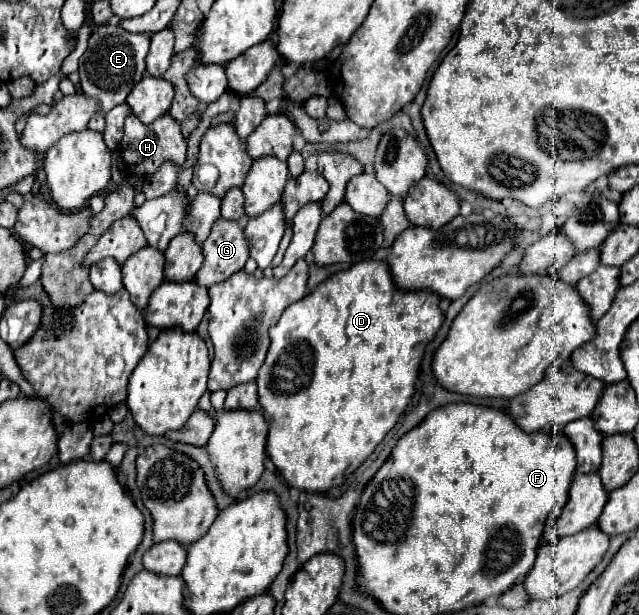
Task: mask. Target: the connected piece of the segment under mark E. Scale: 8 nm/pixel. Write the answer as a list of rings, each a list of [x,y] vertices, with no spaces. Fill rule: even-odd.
[[[97,26],[89,36],[89,46],[79,60],[79,76],[81,76],[81,90],[91,100],[97,100],[101,110],[89,120],[89,128],[99,132],[105,130],[105,114],[123,104],[131,88],[143,78],[145,72],[145,58],[149,54],[151,34],[141,32],[133,34],[123,30],[121,26]]]

